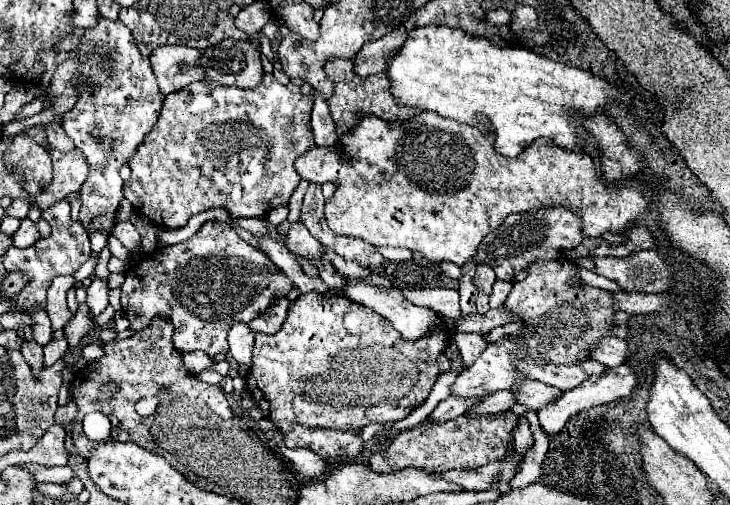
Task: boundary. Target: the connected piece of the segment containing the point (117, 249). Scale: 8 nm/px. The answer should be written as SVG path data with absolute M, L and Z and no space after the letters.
M111 235L109 237L109 241L107 241L107 247L109 247L109 251L111 251L111 255L115 255L115 257L119 257L119 259L129 259L129 251Z

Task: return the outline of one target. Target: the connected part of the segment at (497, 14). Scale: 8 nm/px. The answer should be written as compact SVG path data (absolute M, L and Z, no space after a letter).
M502 8L491 10L487 13L487 21L489 21L489 23L493 23L493 25L503 25L508 23L509 20L510 14Z

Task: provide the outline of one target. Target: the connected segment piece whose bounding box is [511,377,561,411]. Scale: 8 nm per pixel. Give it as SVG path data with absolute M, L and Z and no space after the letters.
M523 379L519 385L515 385L515 389L511 389L515 393L515 397L519 397L517 405L523 405L527 409L533 409L533 411L539 411L543 409L545 405L549 405L551 401L555 401L561 391L555 389L555 387L547 387L539 381L533 381L533 379Z

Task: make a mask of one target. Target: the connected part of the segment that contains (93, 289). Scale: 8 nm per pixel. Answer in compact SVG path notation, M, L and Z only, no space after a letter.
M95 277L91 281L91 285L87 287L87 305L91 309L91 315L99 315L105 311L105 307L109 305L109 287L107 287L107 279L99 279Z

